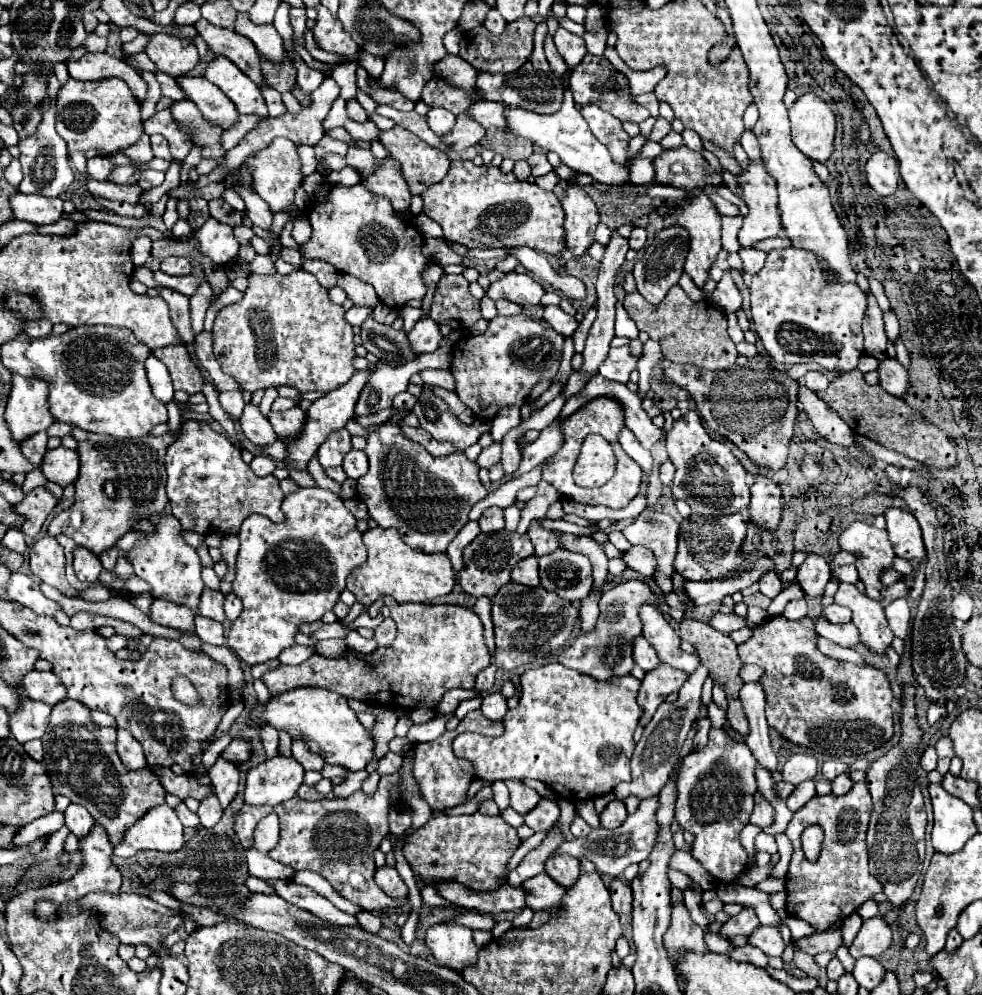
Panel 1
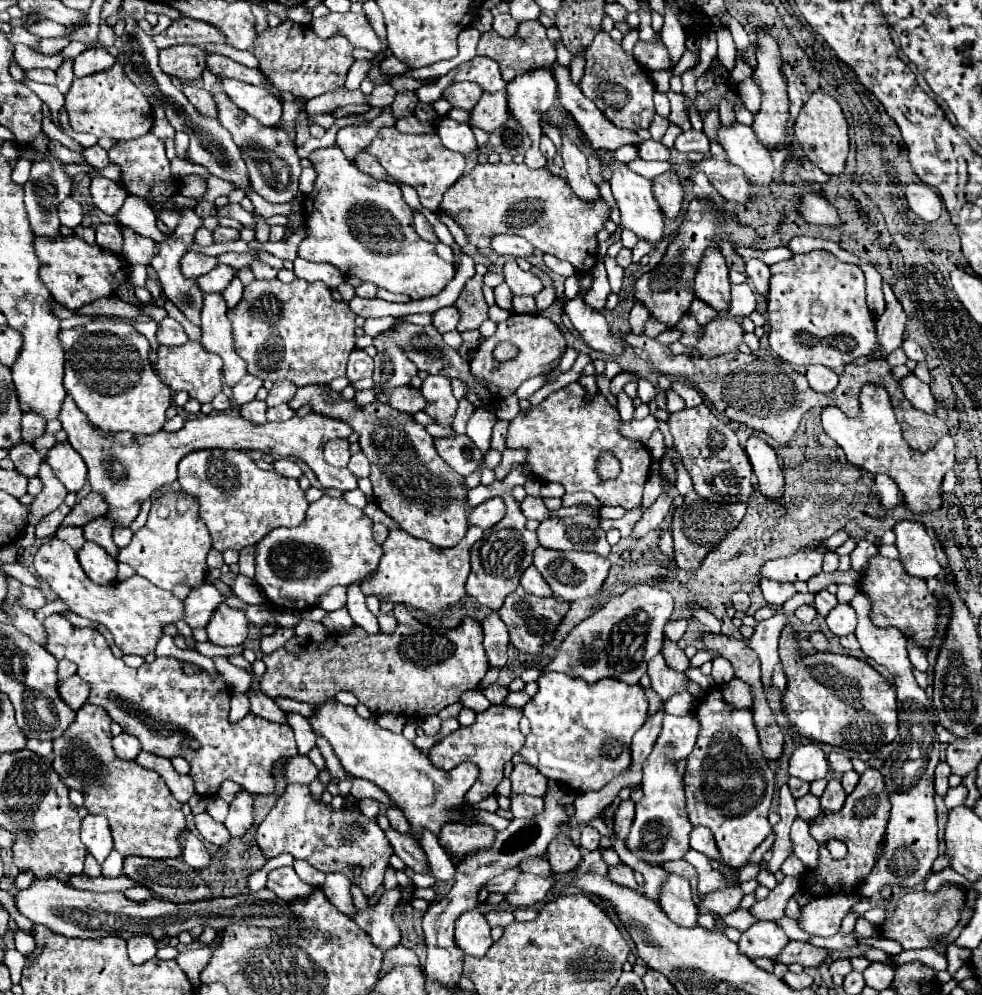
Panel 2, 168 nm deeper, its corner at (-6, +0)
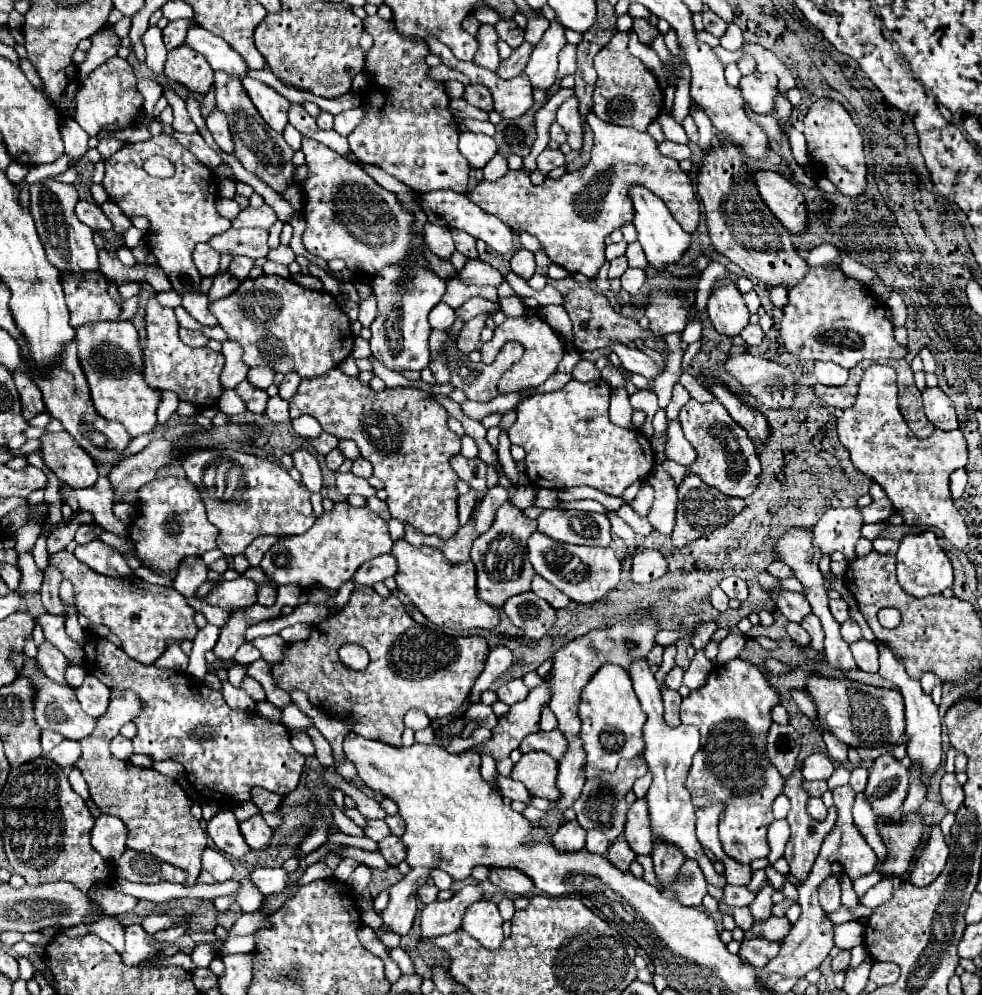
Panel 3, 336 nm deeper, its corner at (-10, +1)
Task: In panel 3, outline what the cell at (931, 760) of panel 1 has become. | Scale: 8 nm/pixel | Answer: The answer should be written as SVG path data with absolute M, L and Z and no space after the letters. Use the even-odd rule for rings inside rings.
M944 774L940 782L940 794L942 794L942 804L948 808L948 812L956 812L964 800L962 786L956 782L954 774Z

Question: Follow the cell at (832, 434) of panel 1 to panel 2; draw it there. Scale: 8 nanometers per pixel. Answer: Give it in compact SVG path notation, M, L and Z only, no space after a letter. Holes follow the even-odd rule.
M880 383L864 385L859 395L860 415L846 417L836 407L826 407L822 411L822 427L828 437L832 437L846 453L850 465L864 469L872 475L884 473L892 477L898 485L904 505L912 513L928 513L942 507L942 479L946 471L954 467L954 439L946 433L932 449L926 453L910 449L910 445L902 437L902 427L896 421L890 395Z

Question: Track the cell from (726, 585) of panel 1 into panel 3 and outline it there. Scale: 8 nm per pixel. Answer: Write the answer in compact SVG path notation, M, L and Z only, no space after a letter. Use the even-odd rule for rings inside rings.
M832 508L814 526L814 548L820 548L820 556L830 556L839 550L848 563L856 559L856 542L860 538L862 518L856 508Z

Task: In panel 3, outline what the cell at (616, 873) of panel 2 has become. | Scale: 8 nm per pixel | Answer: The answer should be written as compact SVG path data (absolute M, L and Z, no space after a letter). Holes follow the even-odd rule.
M620 836L616 842L610 844L608 848L608 860L618 868L618 870L630 870L630 864L634 862L636 854L630 850L628 842L624 840L624 836Z

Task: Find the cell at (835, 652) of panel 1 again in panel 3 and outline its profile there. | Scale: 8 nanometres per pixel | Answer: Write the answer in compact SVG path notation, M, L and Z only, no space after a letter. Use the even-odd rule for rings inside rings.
M790 622L790 624L786 626L786 632L788 632L788 634L790 634L790 638L792 638L792 640L796 640L798 644L802 644L802 646L808 646L808 644L810 644L810 636L806 634L806 630L804 630L800 624Z

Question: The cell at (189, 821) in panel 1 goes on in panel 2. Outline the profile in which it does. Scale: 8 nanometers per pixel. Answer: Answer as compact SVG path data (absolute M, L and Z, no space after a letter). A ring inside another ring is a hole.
M208 813L194 815L194 823L196 823L196 829L200 831L202 839L208 841L208 843L214 843L214 845L222 847L222 845L226 845L232 839L230 833L228 833L228 829L224 827L224 823L214 821Z

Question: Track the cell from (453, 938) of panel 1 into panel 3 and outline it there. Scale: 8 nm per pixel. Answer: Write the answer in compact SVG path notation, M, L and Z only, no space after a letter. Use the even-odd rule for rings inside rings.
M480 900L468 906L462 930L466 930L472 938L476 938L484 948L488 950L498 950L502 944L502 918L494 902Z

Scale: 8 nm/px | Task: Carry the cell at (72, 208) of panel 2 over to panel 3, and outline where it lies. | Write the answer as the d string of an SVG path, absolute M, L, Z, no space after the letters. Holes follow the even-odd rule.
M80 200L80 202L76 204L76 216L78 216L78 220L80 220L82 224L90 226L92 230L110 230L110 228L112 228L112 224L110 224L110 220L104 216L104 212L102 212L98 206L94 206L94 204L86 202L86 200Z

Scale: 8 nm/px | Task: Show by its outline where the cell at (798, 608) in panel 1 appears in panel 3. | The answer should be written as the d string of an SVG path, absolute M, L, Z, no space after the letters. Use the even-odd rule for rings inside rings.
M808 614L802 622L802 628L810 634L810 638L812 638L812 648L816 648L816 650L820 650L822 648L822 642L824 642L824 632L822 632L822 624L818 622L818 616L814 616L814 614Z

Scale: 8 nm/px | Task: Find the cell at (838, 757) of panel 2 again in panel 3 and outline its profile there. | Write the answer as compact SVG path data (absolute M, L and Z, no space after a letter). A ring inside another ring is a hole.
M824 732L824 742L826 742L828 754L832 756L832 760L836 760L838 764L848 762L848 746L844 742L840 742L836 736L832 736L828 732Z

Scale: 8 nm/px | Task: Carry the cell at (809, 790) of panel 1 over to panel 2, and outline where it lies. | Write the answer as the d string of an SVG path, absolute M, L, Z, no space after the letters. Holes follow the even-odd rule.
M804 795L804 797L800 797L800 799L796 799L796 809L798 809L798 817L800 819L804 819L804 821L814 821L820 813L822 813L822 809L820 809L820 799L818 797L814 797L814 795Z

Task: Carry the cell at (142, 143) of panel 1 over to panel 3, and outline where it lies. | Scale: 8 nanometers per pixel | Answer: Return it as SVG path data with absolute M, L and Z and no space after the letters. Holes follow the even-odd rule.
M160 134L156 138L150 138L146 142L134 142L134 144L124 144L122 150L118 150L110 160L106 160L106 176L102 186L106 188L106 192L114 198L114 202L118 202L118 206L122 208L122 212L126 216L146 216L150 220L150 230L148 230L148 250L158 258L158 266L164 270L164 274L168 276L172 288L178 292L178 296L182 298L182 308L200 324L206 326L216 326L216 318L214 314L210 314L208 310L208 296L200 290L200 282L202 276L198 274L194 262L192 262L192 250L198 242L208 242L214 234L224 232L230 228L230 220L222 218L216 208L216 178L210 172L210 168L206 168L190 150L186 150L182 144L178 144L172 136ZM150 156L166 156L170 158L170 162L174 164L176 172L172 178L154 178L144 170L144 162Z

